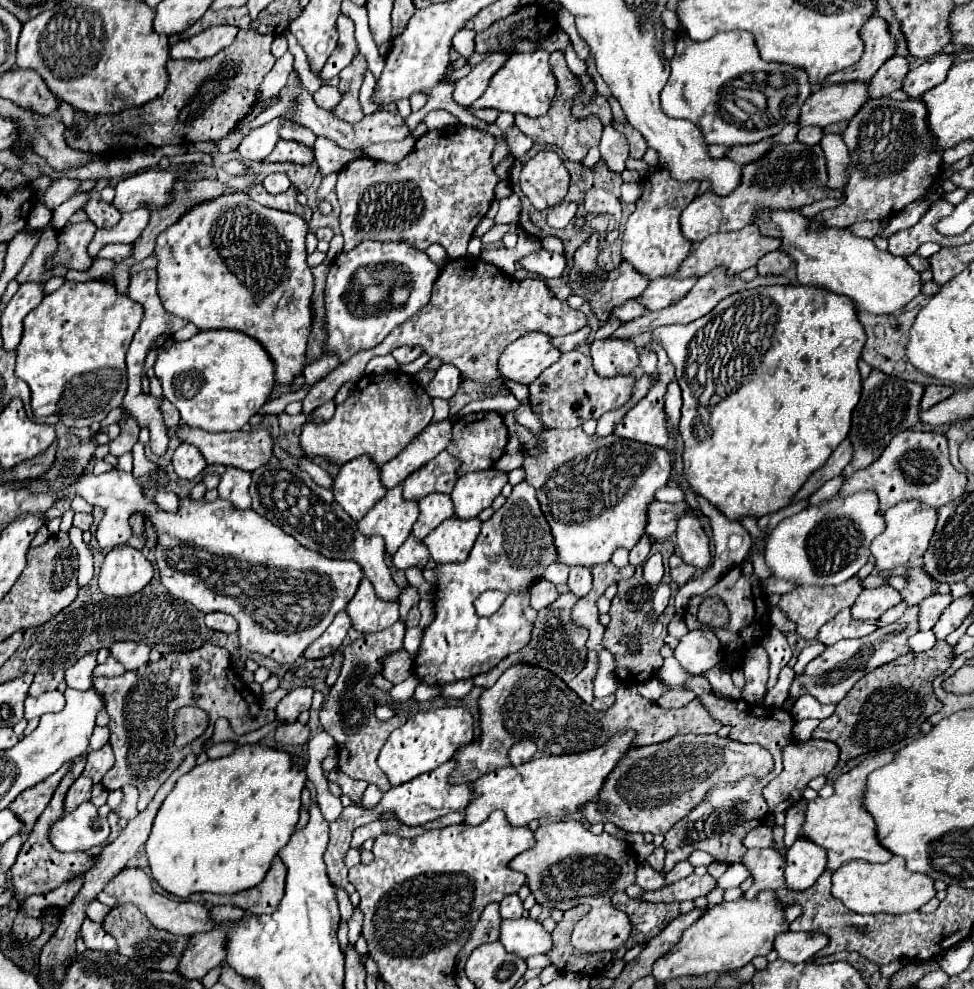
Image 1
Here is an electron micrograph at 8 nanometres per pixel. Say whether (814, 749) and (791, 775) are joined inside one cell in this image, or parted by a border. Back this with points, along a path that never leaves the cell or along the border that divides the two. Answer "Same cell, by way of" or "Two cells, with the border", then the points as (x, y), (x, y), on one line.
Same cell, by way of (800, 758)

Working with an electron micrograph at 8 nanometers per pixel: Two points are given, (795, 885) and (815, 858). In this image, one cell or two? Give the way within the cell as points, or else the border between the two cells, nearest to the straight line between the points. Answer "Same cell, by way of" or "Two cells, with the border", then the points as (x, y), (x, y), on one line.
Same cell, by way of (810, 871)

